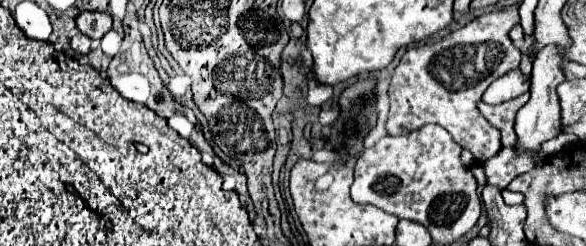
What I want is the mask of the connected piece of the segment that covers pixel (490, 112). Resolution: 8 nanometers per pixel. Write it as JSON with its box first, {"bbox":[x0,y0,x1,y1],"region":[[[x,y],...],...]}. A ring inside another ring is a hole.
{"bbox":[477,92,530,147],"region":[[[530,92],[523,93],[515,99],[509,99],[505,103],[499,103],[499,105],[487,105],[485,101],[479,101],[477,107],[479,111],[485,115],[485,119],[499,127],[501,131],[501,143],[503,147],[515,147],[515,131],[513,131],[513,119],[519,111],[519,107],[523,107],[530,98]]]}

